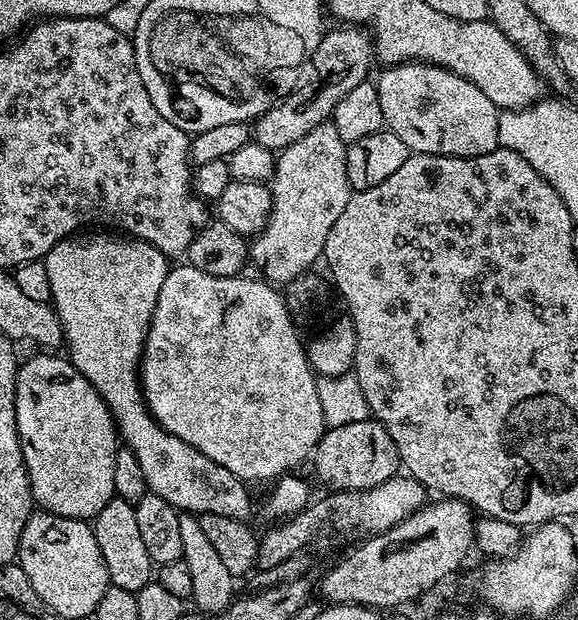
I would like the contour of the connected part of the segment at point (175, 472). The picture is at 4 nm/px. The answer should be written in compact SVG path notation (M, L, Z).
M92 231L89 233L92 233L89 237L80 237L84 235L65 237L64 240L58 242L58 244L42 258L44 266L46 267L46 275L50 279L50 291L52 292L50 304L52 308L56 310L58 319L64 328L64 345L66 346L66 356L68 360L71 361L73 367L94 386L98 391L98 395L102 395L102 399L108 404L108 408L112 410L112 419L116 422L116 432L119 440L123 442L127 449L134 451L135 457L138 458L138 463L141 464L142 471L146 474L146 483L148 484L149 493L162 495L162 499L166 499L166 503L170 503L184 515L209 513L210 515L226 515L230 519L238 519L239 521L248 521L252 513L252 497L248 494L249 486L230 471L226 471L226 467L218 467L218 463L214 463L214 459L206 459L206 455L202 455L202 451L198 451L198 447L190 447L190 443L182 443L182 439L178 439L174 435L167 433L167 431L153 419L152 413L148 410L148 404L144 402L144 390L140 384L140 363L144 356L144 341L148 338L148 328L152 322L154 307L158 303L158 291L162 291L162 283L166 283L166 275L170 268L169 258L165 257L162 251L158 251L158 247L154 247L145 241L129 239L124 235L112 235L116 237L107 237L107 235L104 234L107 232L104 231Z

